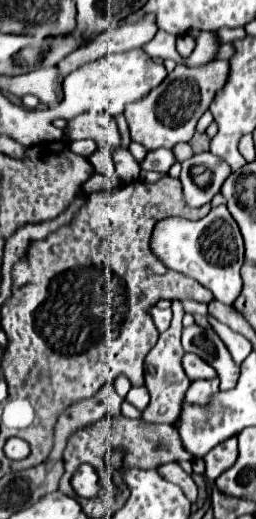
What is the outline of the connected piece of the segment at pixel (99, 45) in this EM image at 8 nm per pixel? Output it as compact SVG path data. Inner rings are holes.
M146 16L146 20L138 24L128 24L122 28L108 28L100 36L92 38L90 44L84 44L82 48L78 48L78 52L72 52L62 64L58 64L58 102L63 98L62 82L69 73L80 68L82 64L94 62L106 54L128 52L132 48L140 48L142 44L152 40L156 30L158 28L154 24L154 16Z

